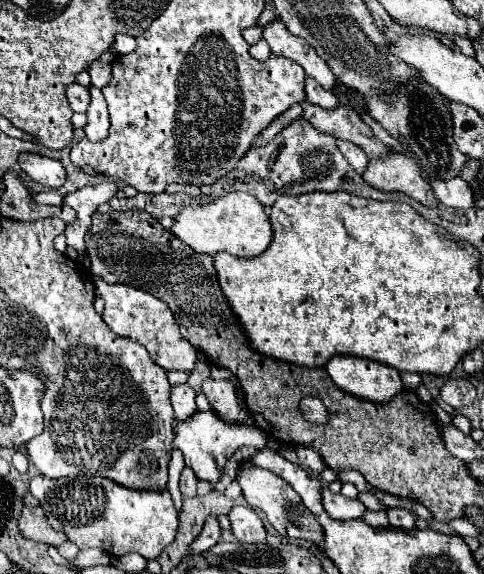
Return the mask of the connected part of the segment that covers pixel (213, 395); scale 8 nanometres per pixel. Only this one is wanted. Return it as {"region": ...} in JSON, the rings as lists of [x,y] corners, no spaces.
{"region":[[[205,379],[203,385],[203,395],[209,399],[209,403],[213,405],[215,413],[225,421],[225,423],[241,423],[247,413],[239,409],[237,403],[237,391],[235,385],[231,381],[213,381],[213,379]]]}

